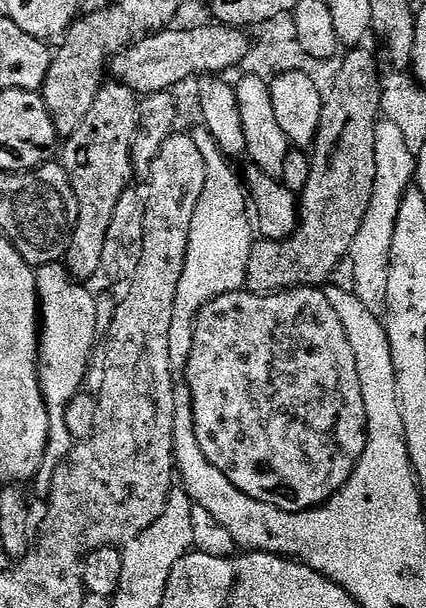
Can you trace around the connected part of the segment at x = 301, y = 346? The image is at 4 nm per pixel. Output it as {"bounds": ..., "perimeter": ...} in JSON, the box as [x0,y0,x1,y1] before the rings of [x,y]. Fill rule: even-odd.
{"bounds":[186,287,369,514],"perimeter":[[[295,287],[290,291],[275,291],[272,297],[258,297],[255,291],[236,291],[224,293],[223,296],[211,299],[202,306],[197,322],[194,324],[194,342],[190,346],[189,360],[186,362],[187,381],[191,384],[190,396],[199,401],[199,418],[201,422],[202,441],[211,447],[216,457],[215,466],[223,470],[229,479],[233,479],[236,489],[240,489],[246,497],[263,500],[265,503],[282,506],[284,514],[315,511],[326,506],[334,493],[339,493],[351,481],[359,460],[367,453],[367,413],[369,407],[365,401],[305,401],[307,383],[313,375],[321,375],[321,357],[341,357],[349,353],[349,361],[337,361],[339,365],[357,365],[353,347],[347,338],[345,327],[336,311],[329,305],[322,288],[305,289]],[[217,341],[227,341],[227,349],[209,349],[209,345],[217,345]]]}

